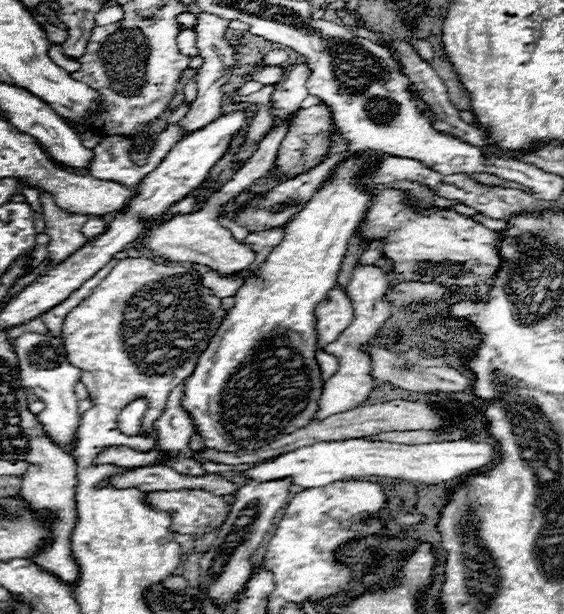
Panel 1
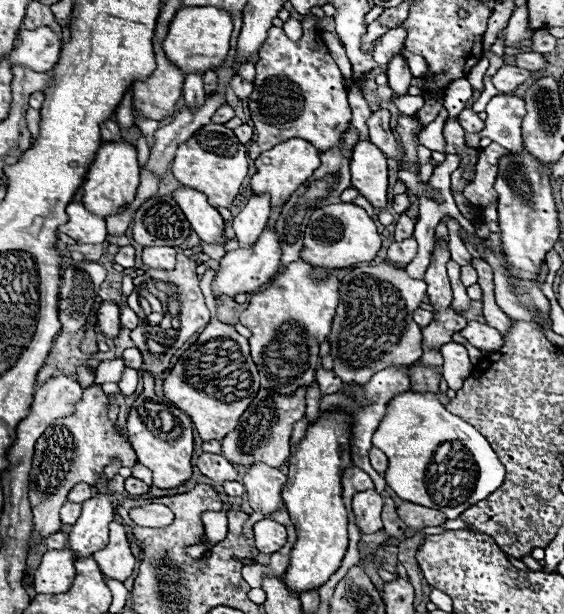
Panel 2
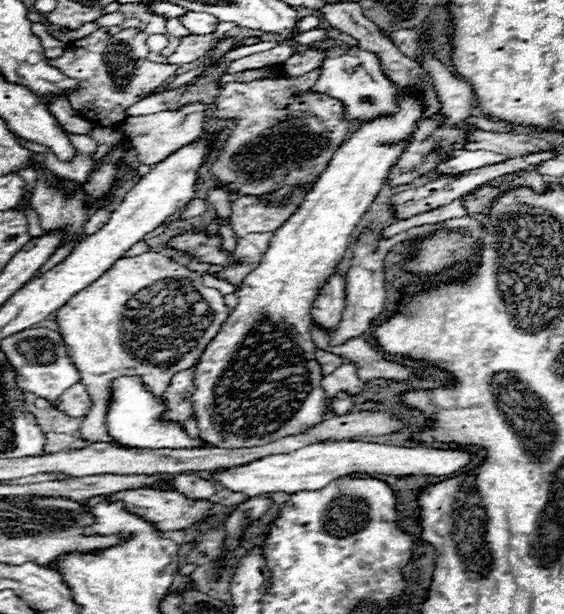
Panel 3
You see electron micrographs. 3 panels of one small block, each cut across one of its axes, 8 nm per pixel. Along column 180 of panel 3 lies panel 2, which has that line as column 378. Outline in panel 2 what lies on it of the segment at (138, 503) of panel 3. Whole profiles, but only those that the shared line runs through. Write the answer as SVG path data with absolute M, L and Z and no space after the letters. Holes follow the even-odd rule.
M376 490L354 494L354 500L352 500L354 522L362 534L372 534L382 530L382 520L380 520L382 506L384 506L384 500Z

